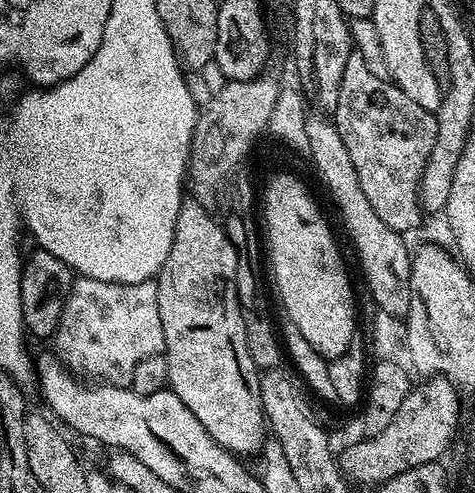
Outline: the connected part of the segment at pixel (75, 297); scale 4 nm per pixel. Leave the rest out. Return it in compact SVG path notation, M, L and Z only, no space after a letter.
M79 277L71 282L71 293L61 315L61 323L53 338L54 352L72 373L103 385L130 386L133 373L145 359L158 357L165 347L165 331L161 331L161 311L157 311L157 284L154 280L137 285L115 285Z

